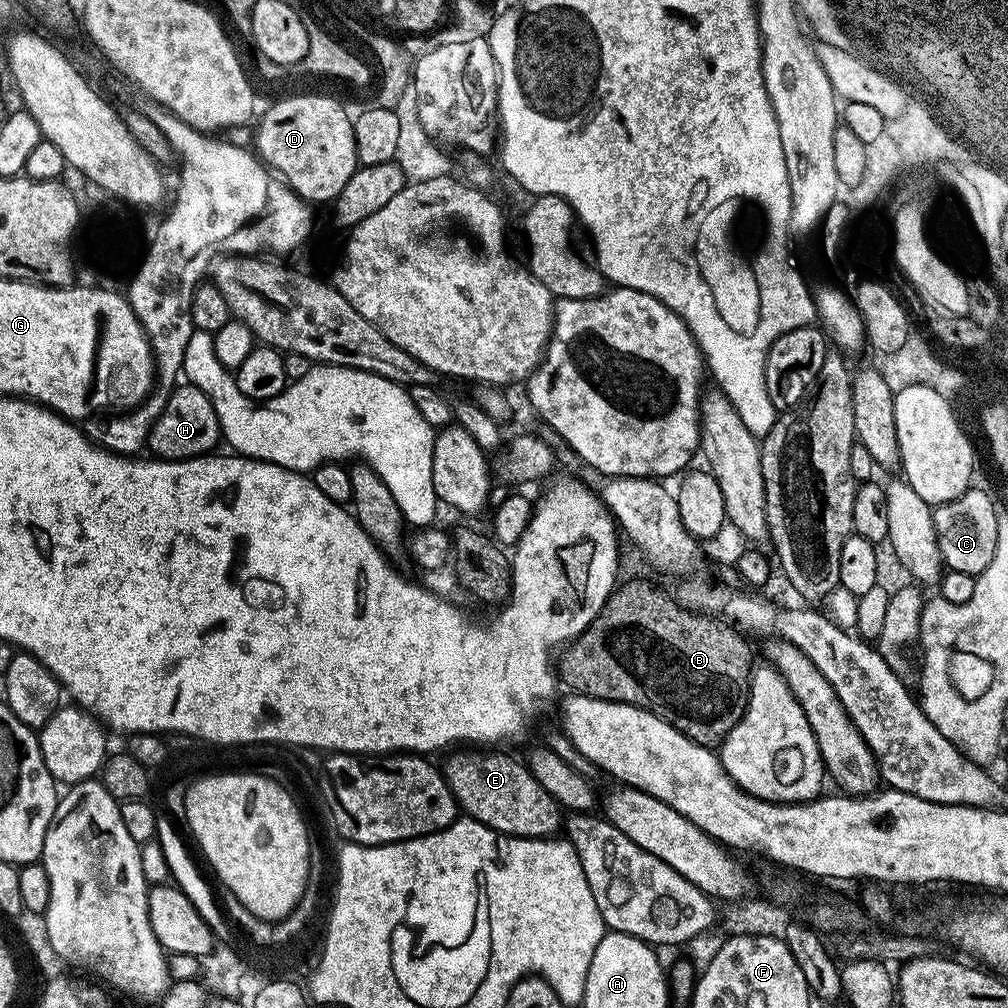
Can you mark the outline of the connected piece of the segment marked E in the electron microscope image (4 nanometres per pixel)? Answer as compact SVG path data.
M456 752L445 764L442 764L442 771L444 780L450 786L463 815L490 826L501 836L552 838L561 831L562 809L560 804L553 796L546 794L542 786L538 786L527 763L520 761L519 764L514 757L499 756L496 752Z

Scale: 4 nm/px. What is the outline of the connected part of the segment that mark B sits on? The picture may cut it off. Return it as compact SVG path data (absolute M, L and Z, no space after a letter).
M628 580L623 584L624 581L613 588L611 596L608 597L607 602L604 604L604 609L592 619L587 630L580 633L575 640L571 641L563 649L565 652L564 657L560 660L560 672L558 668L559 679L561 681L564 679L572 687L571 691L573 693L582 696L593 696L595 700L609 700L612 704L633 704L639 708L644 708L647 712L652 712L658 718L662 718L667 724L674 725L679 732L686 734L686 738L690 738L699 744L705 746L719 746L723 744L724 739L730 734L730 730L734 730L734 726L742 718L742 714L748 705L749 685L754 667L751 646L743 640L745 637L732 624L720 618L711 620L708 617L711 615L701 614L683 603L680 605L670 593L663 592L658 585L651 584L648 580Z

